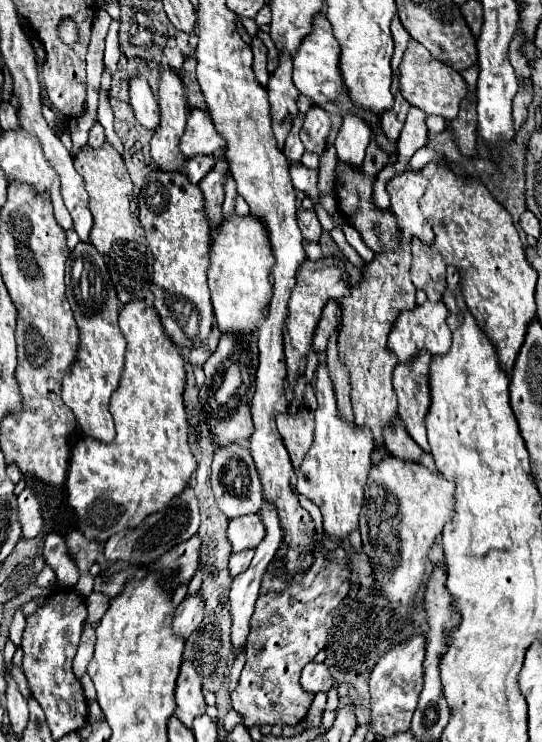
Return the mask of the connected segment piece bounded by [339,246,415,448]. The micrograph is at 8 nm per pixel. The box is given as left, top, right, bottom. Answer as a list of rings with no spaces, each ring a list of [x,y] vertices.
[[[405,246],[403,252],[381,252],[375,256],[371,264],[367,264],[363,272],[363,280],[359,286],[351,288],[351,296],[341,300],[343,310],[343,326],[339,332],[339,358],[349,370],[349,384],[351,384],[351,404],[355,414],[357,426],[367,426],[373,432],[375,446],[383,444],[383,430],[397,418],[397,396],[393,390],[393,370],[397,366],[395,354],[387,348],[387,336],[391,332],[391,326],[399,318],[403,310],[415,308],[415,286],[411,282],[411,252]]]

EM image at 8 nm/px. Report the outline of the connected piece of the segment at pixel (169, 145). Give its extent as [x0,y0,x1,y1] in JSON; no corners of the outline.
[151,66,187,172]

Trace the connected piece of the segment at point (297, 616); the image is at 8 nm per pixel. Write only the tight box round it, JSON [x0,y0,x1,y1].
[231,536,349,726]

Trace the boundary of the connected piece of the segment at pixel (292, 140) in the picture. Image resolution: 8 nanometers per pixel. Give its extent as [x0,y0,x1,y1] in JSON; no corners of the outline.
[283,116,305,164]

